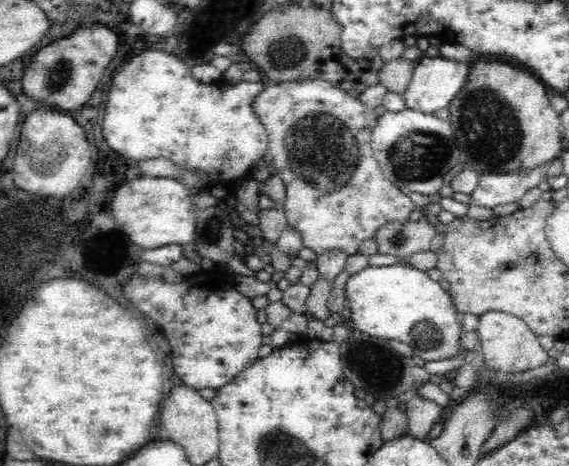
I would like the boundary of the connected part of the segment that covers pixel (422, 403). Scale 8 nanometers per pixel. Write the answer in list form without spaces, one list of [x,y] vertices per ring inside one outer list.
[[[416,396],[406,403],[408,419],[407,433],[421,440],[426,440],[432,427],[441,419],[443,407],[434,401]]]

